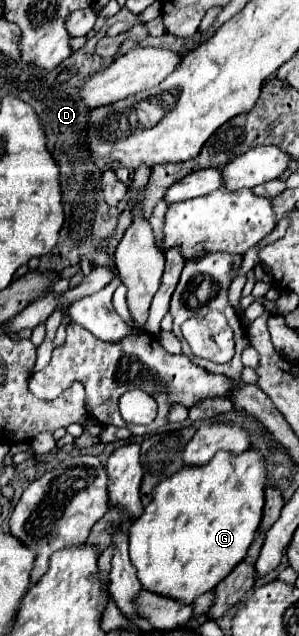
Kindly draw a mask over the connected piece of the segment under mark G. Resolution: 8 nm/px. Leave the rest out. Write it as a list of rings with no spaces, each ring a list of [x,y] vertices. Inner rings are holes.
[[[219,450],[205,466],[183,466],[181,470],[177,470],[173,476],[165,478],[163,482],[157,484],[157,488],[153,490],[153,500],[151,504],[143,510],[141,518],[131,526],[129,530],[129,556],[133,566],[137,568],[137,578],[141,580],[143,588],[151,590],[151,592],[167,592],[167,596],[175,596],[175,600],[183,600],[183,602],[193,602],[197,596],[213,590],[247,554],[255,532],[261,524],[263,518],[263,506],[265,506],[265,486],[267,486],[267,474],[269,474],[269,462],[265,460],[265,456],[259,450],[245,450],[241,454],[231,454],[225,450]]]

